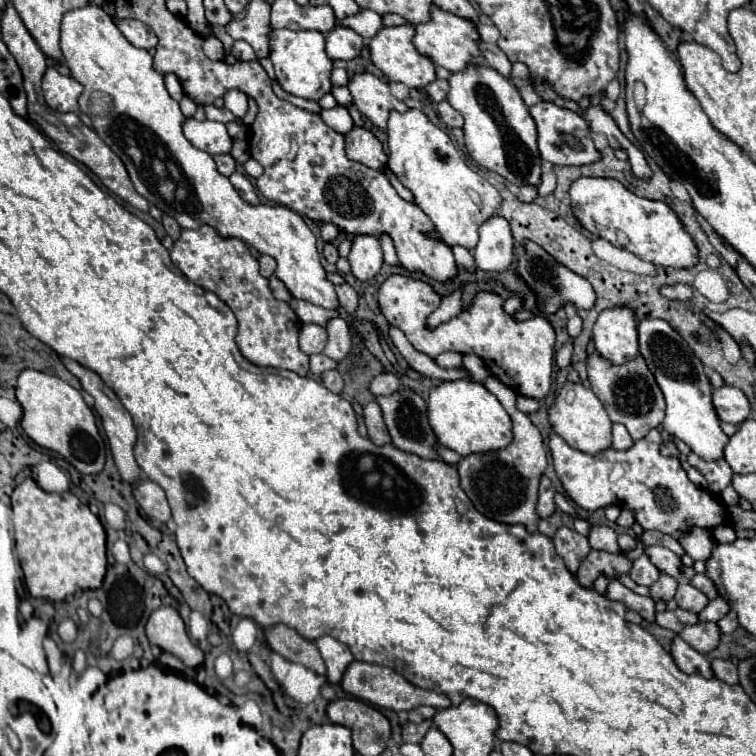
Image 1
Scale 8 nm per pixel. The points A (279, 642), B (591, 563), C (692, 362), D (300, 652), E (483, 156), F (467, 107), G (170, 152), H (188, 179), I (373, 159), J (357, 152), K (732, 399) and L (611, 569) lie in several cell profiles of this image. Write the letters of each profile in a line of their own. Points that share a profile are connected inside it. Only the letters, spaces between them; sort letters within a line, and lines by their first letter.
A D
B L
C
E F
G H
I J
K

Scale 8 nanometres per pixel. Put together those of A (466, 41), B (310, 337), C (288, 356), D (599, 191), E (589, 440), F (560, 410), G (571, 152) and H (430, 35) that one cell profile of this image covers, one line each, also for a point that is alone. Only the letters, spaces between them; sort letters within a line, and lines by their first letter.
A H
B
C
D
E F
G

